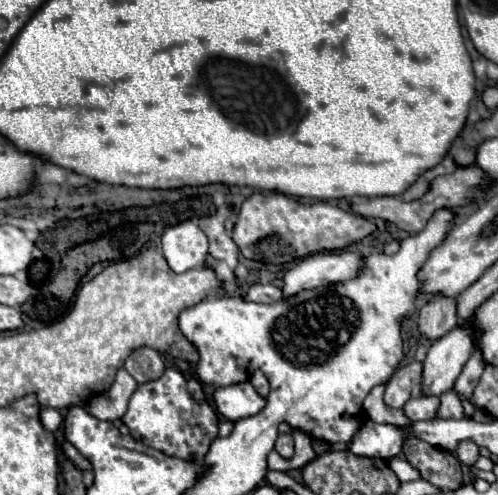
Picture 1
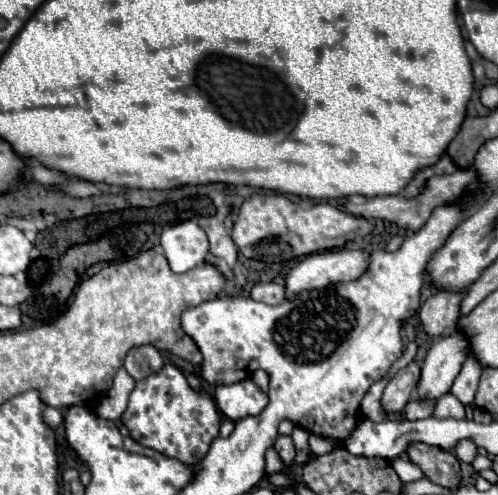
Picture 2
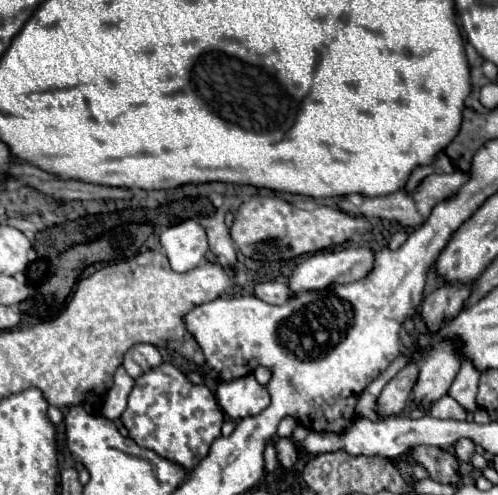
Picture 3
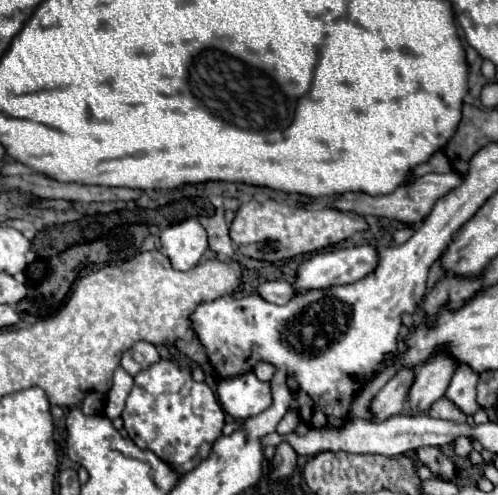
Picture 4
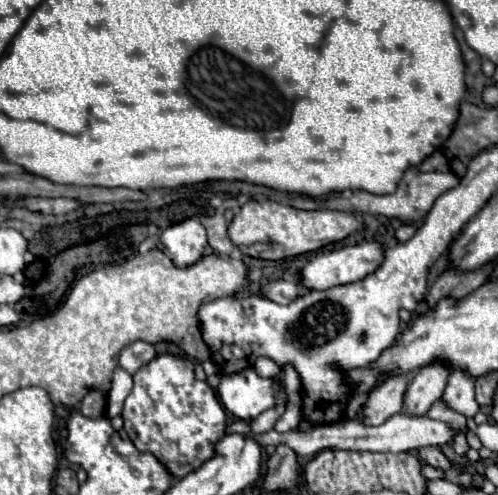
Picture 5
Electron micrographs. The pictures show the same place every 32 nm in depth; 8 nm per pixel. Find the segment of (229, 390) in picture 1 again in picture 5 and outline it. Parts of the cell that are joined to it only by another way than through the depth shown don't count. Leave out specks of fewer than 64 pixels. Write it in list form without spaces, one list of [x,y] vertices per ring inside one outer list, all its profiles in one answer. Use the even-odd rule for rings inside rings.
[[[246,368],[238,374],[222,376],[218,398],[232,416],[252,420],[276,404],[276,388],[280,388],[278,382],[264,380],[254,368]]]

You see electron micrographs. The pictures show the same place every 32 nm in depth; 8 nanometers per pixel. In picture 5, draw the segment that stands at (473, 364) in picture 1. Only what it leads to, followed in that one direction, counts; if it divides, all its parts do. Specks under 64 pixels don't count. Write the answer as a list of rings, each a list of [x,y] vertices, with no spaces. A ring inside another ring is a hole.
[[[452,372],[448,386],[444,390],[442,400],[454,408],[456,412],[472,418],[478,412],[478,404],[474,398],[474,376],[468,376],[468,372]]]

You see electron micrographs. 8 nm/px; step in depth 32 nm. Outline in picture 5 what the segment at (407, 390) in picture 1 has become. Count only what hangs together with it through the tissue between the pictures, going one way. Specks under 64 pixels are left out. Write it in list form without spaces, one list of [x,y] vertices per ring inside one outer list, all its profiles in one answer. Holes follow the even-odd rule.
[[[398,374],[398,376],[388,378],[378,390],[374,390],[362,410],[364,424],[378,426],[378,424],[386,422],[390,416],[402,412],[404,410],[404,392],[406,392],[408,384],[410,384],[410,376]]]

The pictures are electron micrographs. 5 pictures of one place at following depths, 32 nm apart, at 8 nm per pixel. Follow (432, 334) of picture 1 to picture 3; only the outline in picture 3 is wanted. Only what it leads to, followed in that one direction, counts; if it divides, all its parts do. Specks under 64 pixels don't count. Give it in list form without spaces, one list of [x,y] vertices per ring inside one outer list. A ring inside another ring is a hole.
[[[442,284],[436,292],[424,298],[420,314],[430,334],[436,334],[448,320],[452,320],[452,316],[460,314],[464,300],[470,296],[470,290],[472,286]]]

